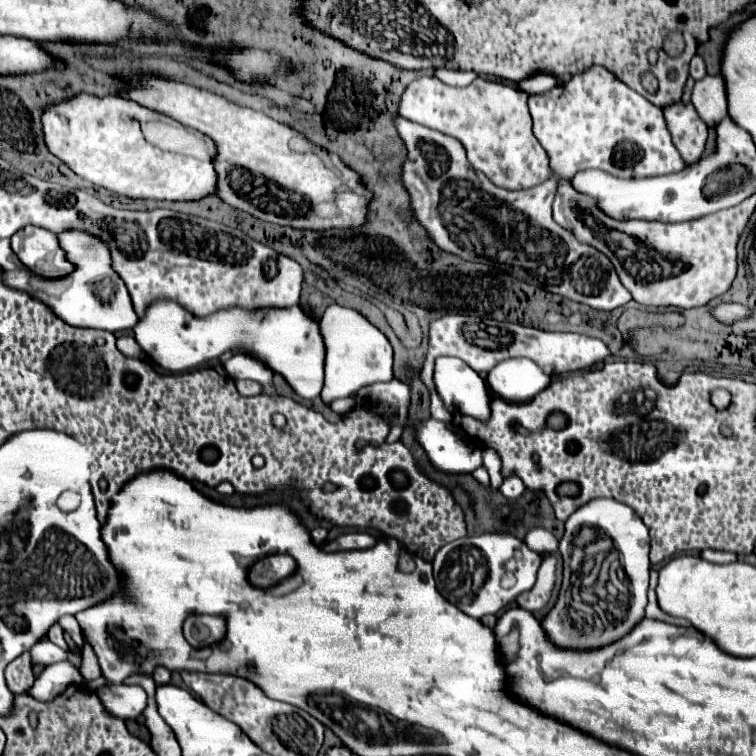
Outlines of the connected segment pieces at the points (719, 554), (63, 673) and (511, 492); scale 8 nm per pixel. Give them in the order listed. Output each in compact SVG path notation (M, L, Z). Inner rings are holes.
M704 549L700 553L702 559L706 561L712 561L712 563L732 563L736 561L736 555L734 553L726 553L726 551L714 551L714 549Z
M58 661L40 673L40 677L34 681L30 695L38 701L52 701L54 697L62 695L68 685L80 685L82 675L70 661Z
M508 477L504 479L502 487L500 487L500 493L508 499L508 501L516 501L522 493L524 493L524 483L518 479L518 477Z

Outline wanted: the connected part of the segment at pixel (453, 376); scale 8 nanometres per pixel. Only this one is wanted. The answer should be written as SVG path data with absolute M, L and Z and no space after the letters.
M441 356L435 360L434 384L450 413L464 413L486 421L490 415L484 381L474 369L456 357Z

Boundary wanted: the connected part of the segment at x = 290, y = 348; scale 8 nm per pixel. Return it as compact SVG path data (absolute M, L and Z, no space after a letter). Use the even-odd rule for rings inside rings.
M154 301L146 315L134 327L134 339L144 353L162 369L180 373L202 365L202 361L218 359L222 353L242 347L250 349L272 371L280 373L296 395L302 399L316 399L324 381L324 343L320 337L320 325L306 315L298 305L290 309L226 309L208 317L194 317L174 301Z

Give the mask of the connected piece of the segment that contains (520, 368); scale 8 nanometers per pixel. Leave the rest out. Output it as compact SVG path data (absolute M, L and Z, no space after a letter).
M506 359L488 373L490 387L510 401L532 399L550 385L550 377L532 359Z

